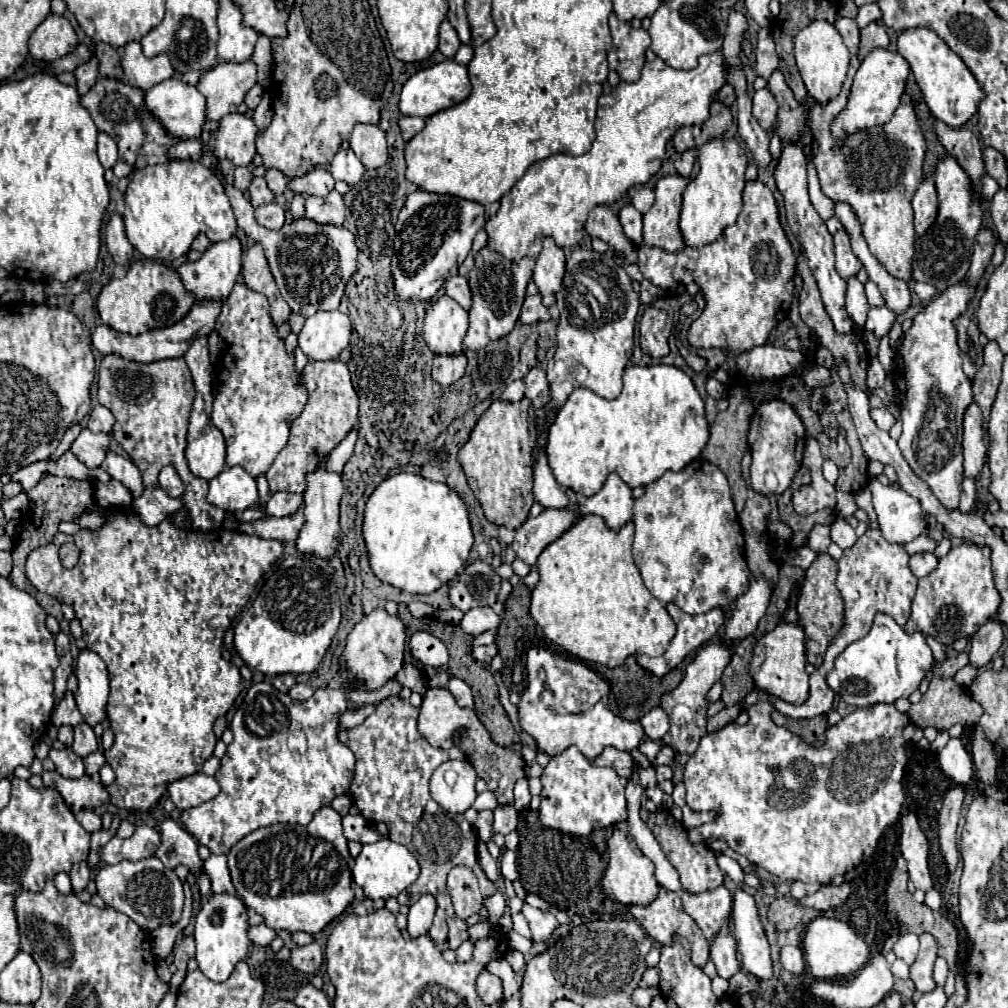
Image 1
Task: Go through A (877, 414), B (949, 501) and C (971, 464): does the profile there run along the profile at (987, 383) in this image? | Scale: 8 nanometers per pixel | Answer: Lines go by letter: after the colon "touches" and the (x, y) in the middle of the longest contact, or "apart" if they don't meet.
A: apart
B: touches (972, 391)
C: touches (980, 411)

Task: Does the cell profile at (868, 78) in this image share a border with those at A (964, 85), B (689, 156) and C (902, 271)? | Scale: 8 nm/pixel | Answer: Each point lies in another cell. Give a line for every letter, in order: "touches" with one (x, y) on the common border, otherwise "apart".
A: touches (904, 59)
B: apart
C: touches (845, 104)

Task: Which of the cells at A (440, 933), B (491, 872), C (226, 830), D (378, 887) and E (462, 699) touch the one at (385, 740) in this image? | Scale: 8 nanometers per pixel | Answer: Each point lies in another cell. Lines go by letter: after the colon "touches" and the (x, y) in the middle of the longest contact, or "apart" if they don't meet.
A: touches (446, 923)
B: touches (480, 864)
C: touches (354, 757)
D: touches (413, 856)
E: apart

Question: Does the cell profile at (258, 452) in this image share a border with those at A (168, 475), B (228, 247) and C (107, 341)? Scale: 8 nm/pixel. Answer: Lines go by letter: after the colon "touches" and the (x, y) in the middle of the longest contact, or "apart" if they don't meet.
A: apart
B: touches (232, 290)
C: touches (218, 315)

